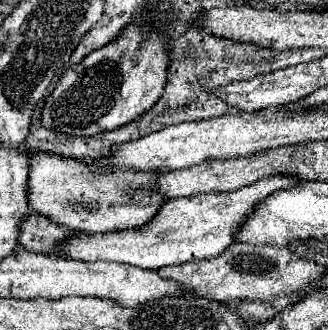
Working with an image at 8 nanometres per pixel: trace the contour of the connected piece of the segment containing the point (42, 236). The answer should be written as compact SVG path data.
M33 214L31 218L27 218L27 220L21 224L19 244L21 244L25 250L49 254L49 252L55 252L57 244L65 242L69 234L71 234L71 230L61 228L59 224L51 222L47 216Z

